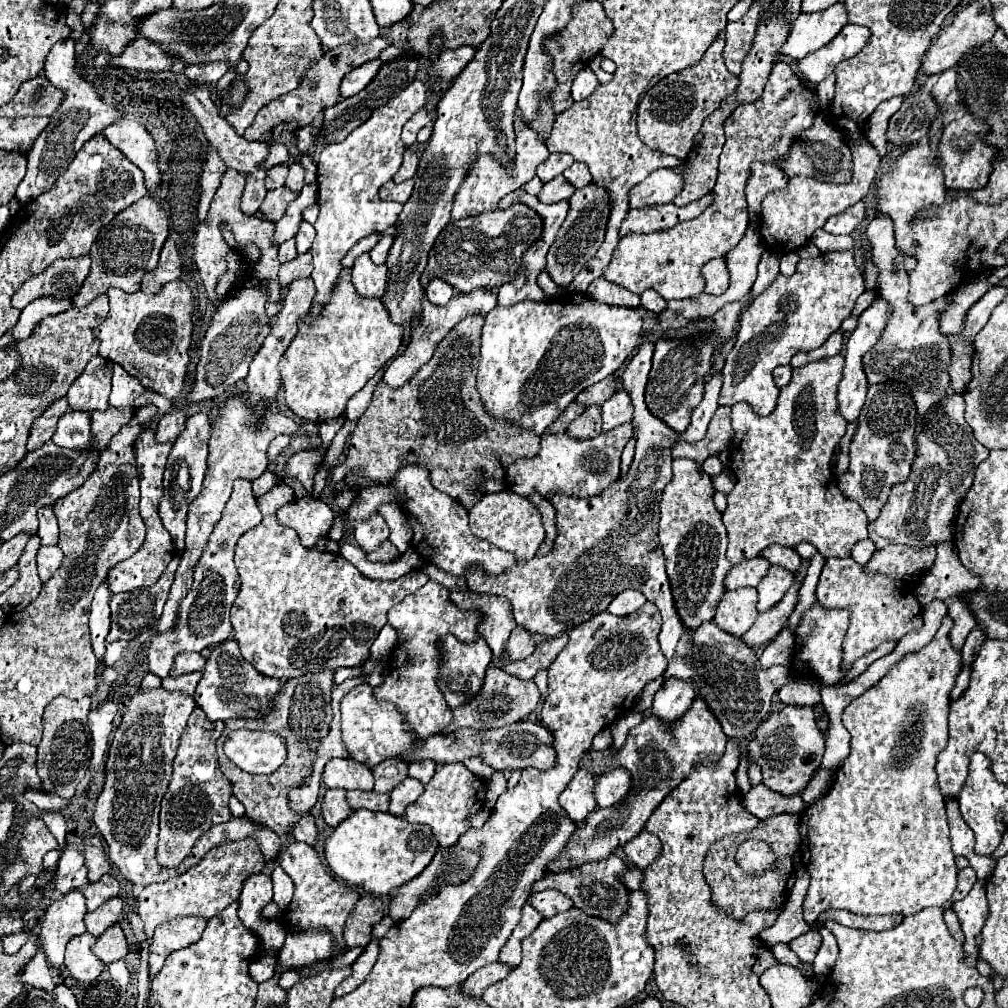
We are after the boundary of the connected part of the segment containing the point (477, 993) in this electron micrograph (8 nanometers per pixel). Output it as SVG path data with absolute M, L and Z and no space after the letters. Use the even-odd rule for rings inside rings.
M497 961L487 965L487 967L481 967L473 975L469 975L469 979L465 979L465 983L461 983L461 993L475 997L475 999L481 999L483 991L489 985L505 979L505 975L509 975L511 971L513 971L513 967L505 967L503 963L497 963Z

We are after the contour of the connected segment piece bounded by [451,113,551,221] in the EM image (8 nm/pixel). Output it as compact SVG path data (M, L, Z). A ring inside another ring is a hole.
M519 113L515 117L515 133L517 133L517 155L515 155L513 165L501 167L491 155L481 155L471 165L471 171L469 171L467 179L461 183L461 187L459 187L457 195L455 195L455 203L453 203L453 211L451 211L453 221L463 219L463 217L475 217L475 215L499 209L499 201L509 191L515 191L521 185L525 185L529 179L533 179L537 167L551 155L547 145L543 141L539 141L537 133L525 125L525 121L519 117Z

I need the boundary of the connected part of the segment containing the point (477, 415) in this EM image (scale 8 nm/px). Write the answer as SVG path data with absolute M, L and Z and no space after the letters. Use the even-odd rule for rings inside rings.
M483 315L465 317L443 337L431 361L425 363L403 387L391 389L383 381L377 385L367 411L359 417L357 429L349 437L347 459L331 469L329 479L333 483L341 483L349 473L357 473L373 483L389 481L399 467L409 463L425 463L431 471L433 487L457 499L465 509L471 509L479 499L483 499L481 495L477 495L477 491L473 491L473 483L477 479L485 479L485 475L489 475L489 479L503 481L507 471L505 467L509 467L517 459L531 459L539 453L539 437L533 435L533 431L525 431L507 421L495 421L483 411L481 397L475 389L481 325Z

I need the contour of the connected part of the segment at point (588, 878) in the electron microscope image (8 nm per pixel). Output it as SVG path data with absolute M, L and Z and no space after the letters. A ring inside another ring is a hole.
M609 855L605 861L595 861L589 865L581 865L577 869L571 871L561 871L561 873L547 873L541 881L537 881L531 889L531 893L535 891L543 891L543 889L557 889L563 895L567 895L573 905L581 911L585 911L591 917L601 917L605 921L619 921L621 913L625 915L625 911L629 909L629 889L621 883L619 875L621 871L627 871L627 863L619 857L619 855Z

